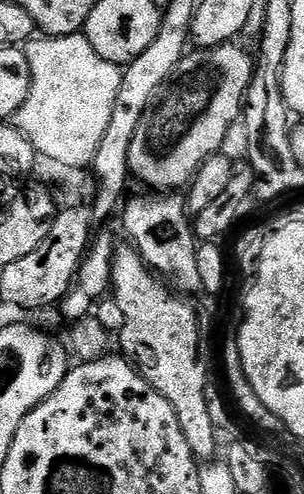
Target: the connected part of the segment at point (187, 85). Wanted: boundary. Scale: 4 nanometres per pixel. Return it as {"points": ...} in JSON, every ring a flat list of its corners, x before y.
{"points":[[228,43,218,45,212,49,196,48,195,53,188,52,183,60,179,62,179,66,171,72,171,77,162,85,153,95,153,99,149,103,149,107,145,107,145,115,141,115,141,123,137,123,137,132,133,135,133,143,129,143,129,173,132,178,135,177,143,185,148,185,151,191,179,191,179,188,190,186,196,171,201,167,201,163,205,163,205,159,215,156,224,148,223,144,227,141,227,132,231,129,231,124,240,120,247,95,247,88,251,83,251,77,255,74,256,62,239,46,239,43]]}

